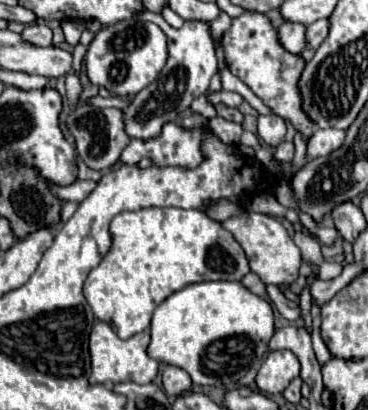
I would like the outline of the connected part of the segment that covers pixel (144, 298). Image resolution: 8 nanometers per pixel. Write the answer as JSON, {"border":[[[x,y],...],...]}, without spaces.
{"border":[[[142,208],[136,212],[120,212],[112,224],[112,248],[98,268],[94,268],[84,282],[84,296],[92,306],[98,320],[112,324],[120,338],[132,338],[138,332],[150,328],[154,308],[170,294],[182,290],[188,284],[204,280],[240,280],[250,272],[242,246],[234,236],[222,228],[220,222],[206,216],[202,210],[182,208]]]}

